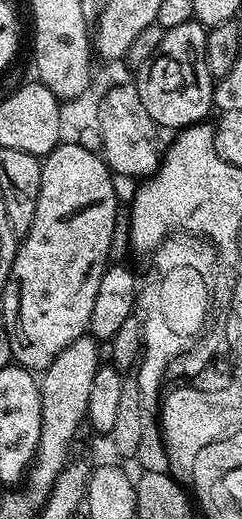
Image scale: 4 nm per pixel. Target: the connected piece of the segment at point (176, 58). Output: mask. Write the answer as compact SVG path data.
M197 20L185 22L166 31L164 40L145 63L144 69L146 71L136 80L143 106L147 109L148 116L159 127L176 126L175 128L185 128L209 119L210 110L212 114L216 79L208 72L208 64L206 63L206 32L207 27Z

